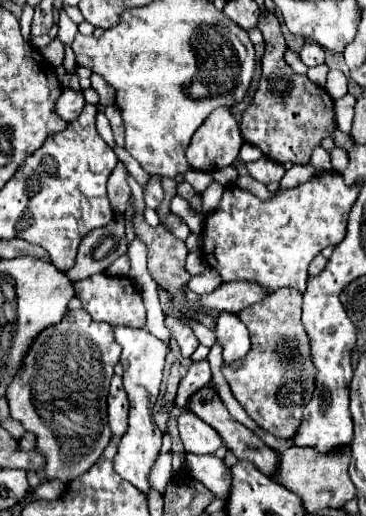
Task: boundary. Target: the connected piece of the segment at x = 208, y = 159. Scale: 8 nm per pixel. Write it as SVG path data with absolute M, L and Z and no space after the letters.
M221 107L213 111L209 119L195 131L185 157L191 169L215 173L217 169L227 167L237 159L241 145L243 137L235 117L231 111Z

